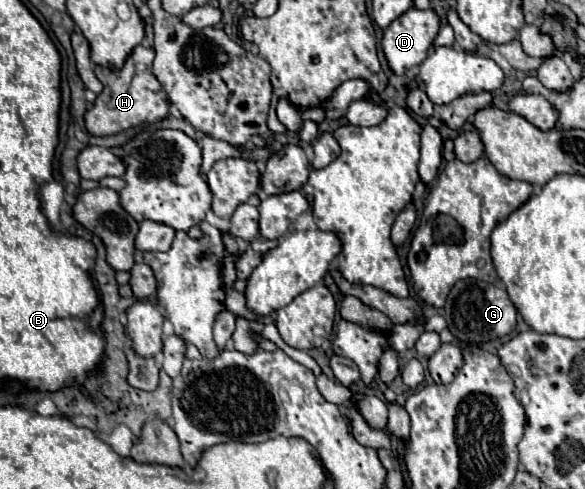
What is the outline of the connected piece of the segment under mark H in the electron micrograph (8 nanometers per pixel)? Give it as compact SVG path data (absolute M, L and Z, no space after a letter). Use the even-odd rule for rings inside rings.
M138 45L126 59L122 71L110 71L106 67L96 67L96 77L104 83L104 91L98 95L92 109L86 113L86 129L96 135L116 135L128 127L138 127L144 123L156 123L170 115L170 99L158 79L152 73L154 49Z

